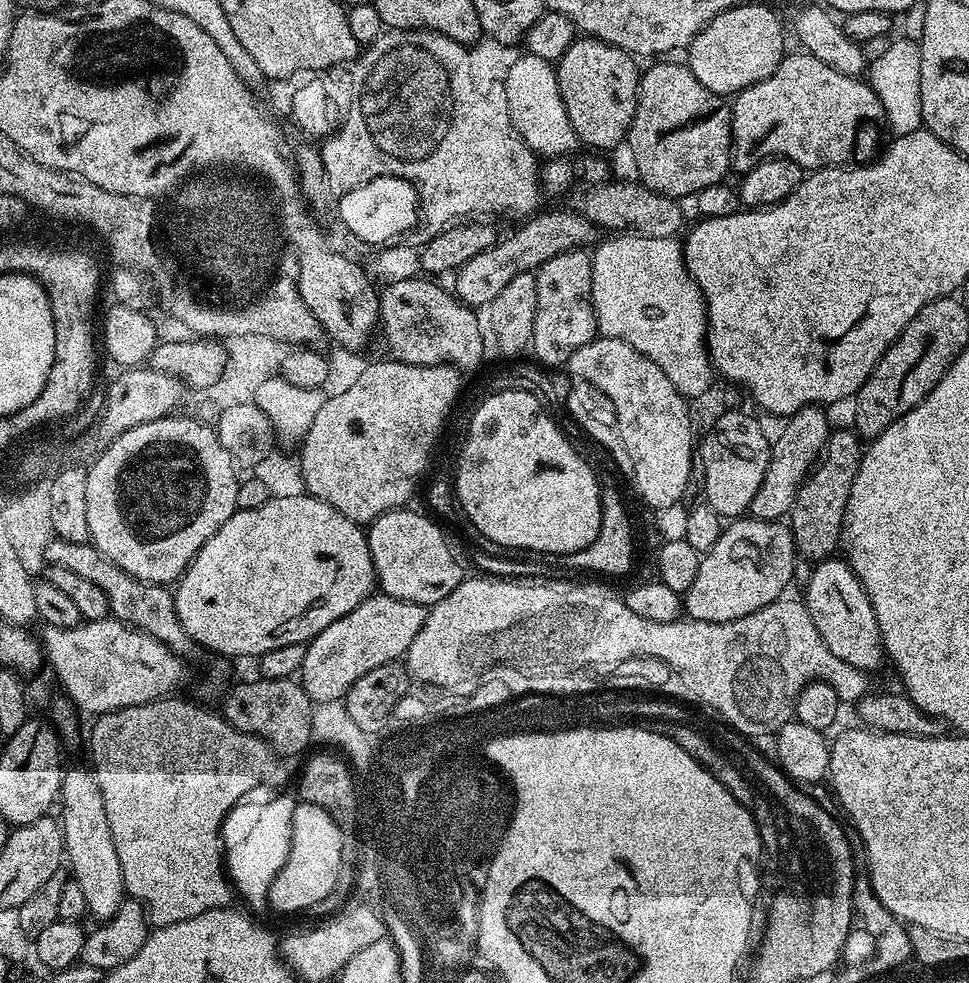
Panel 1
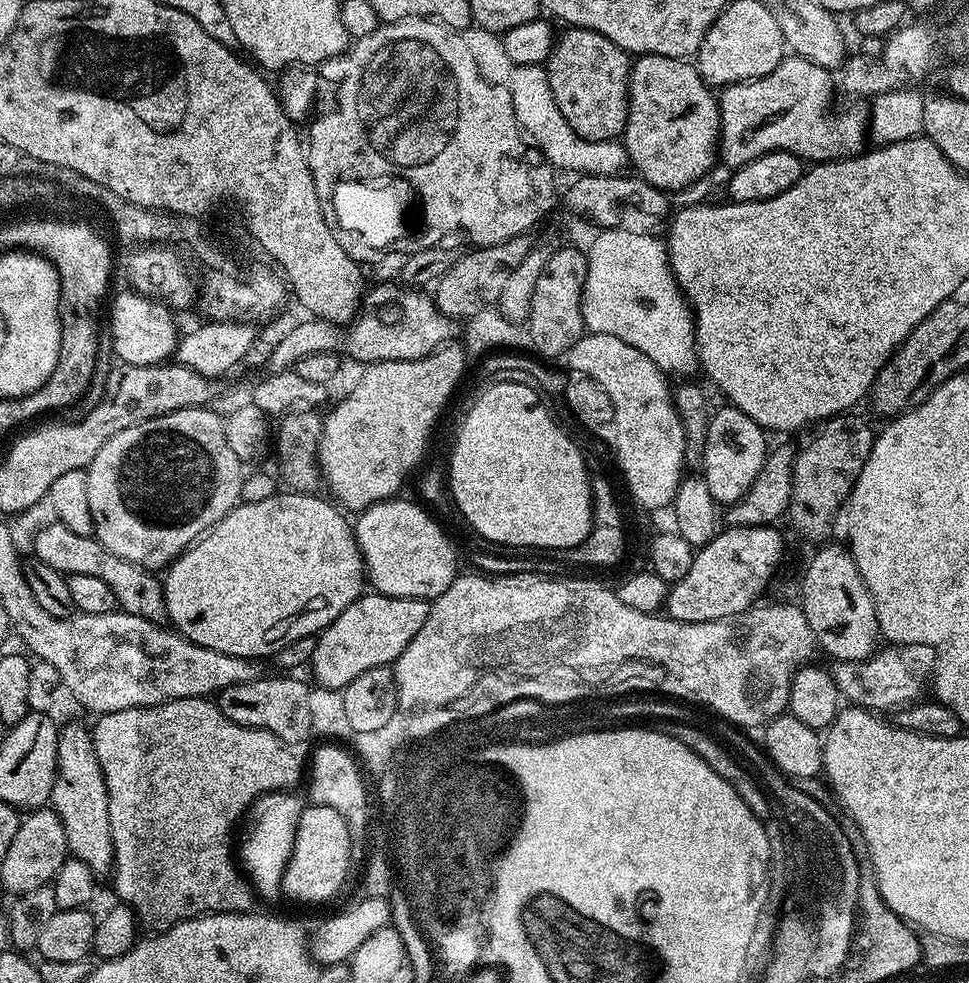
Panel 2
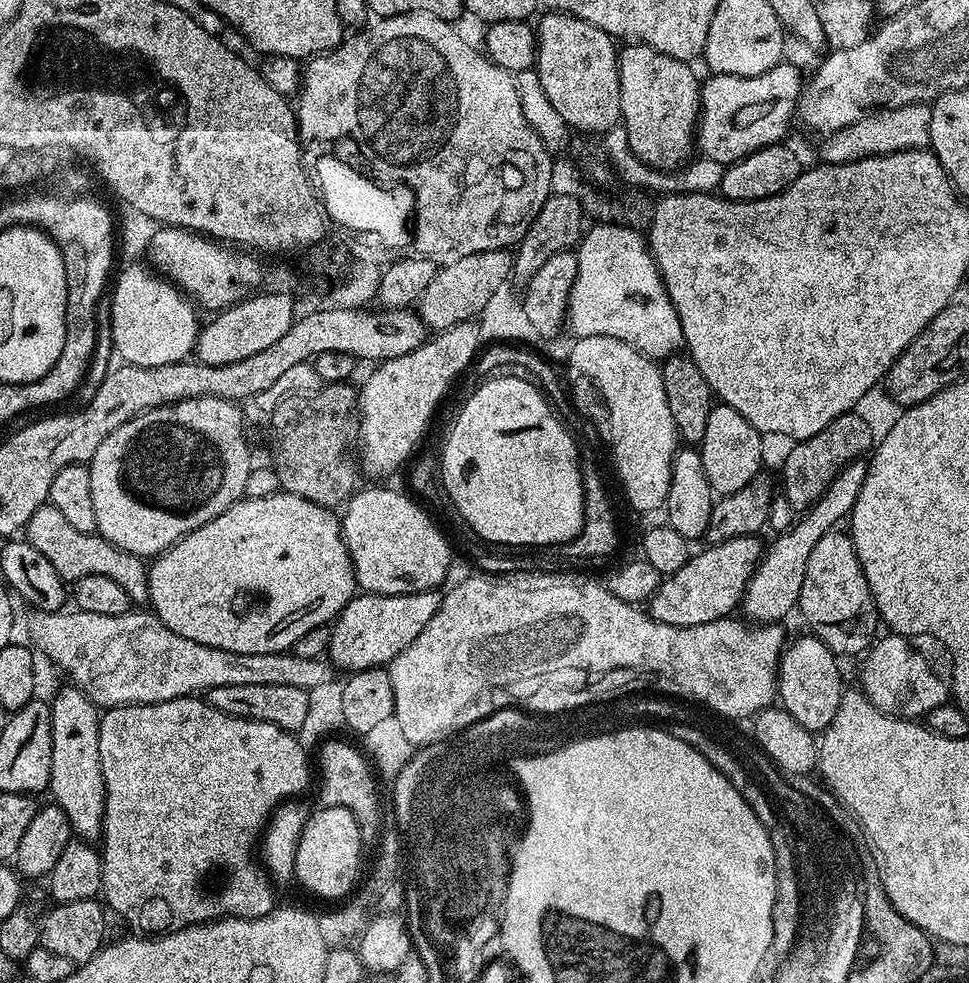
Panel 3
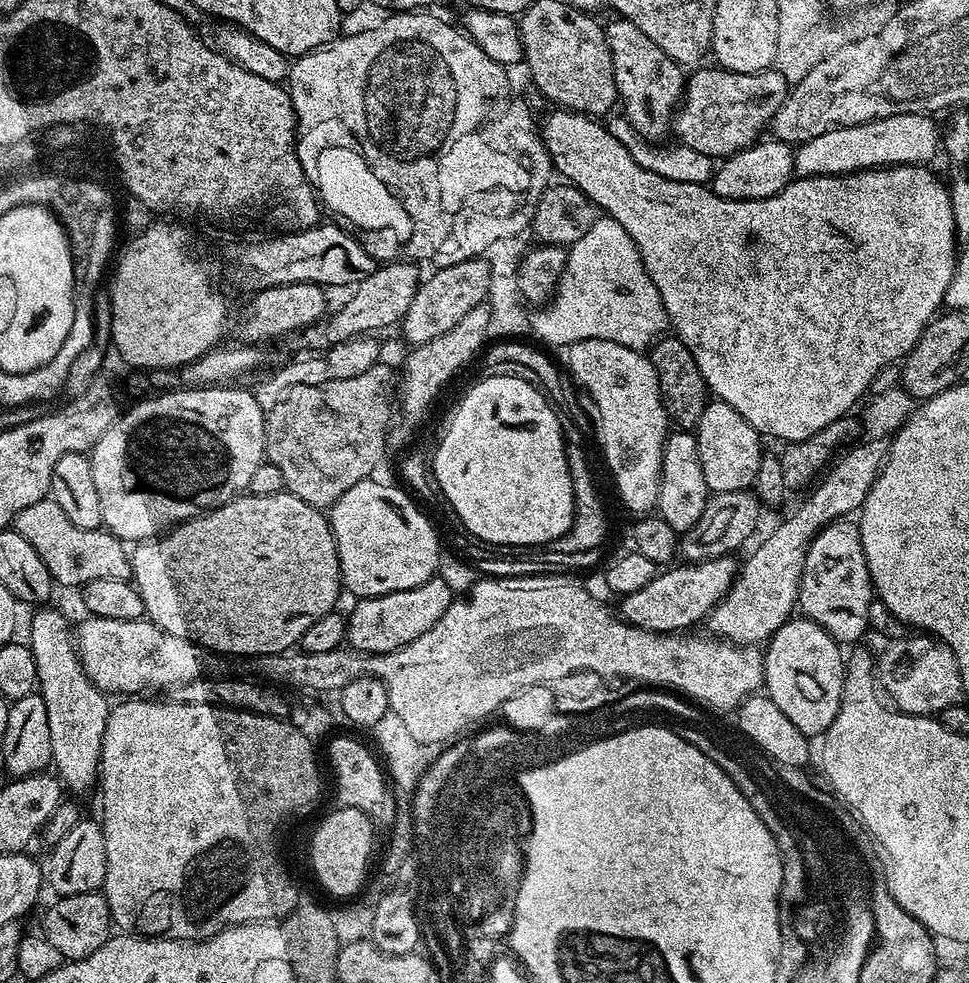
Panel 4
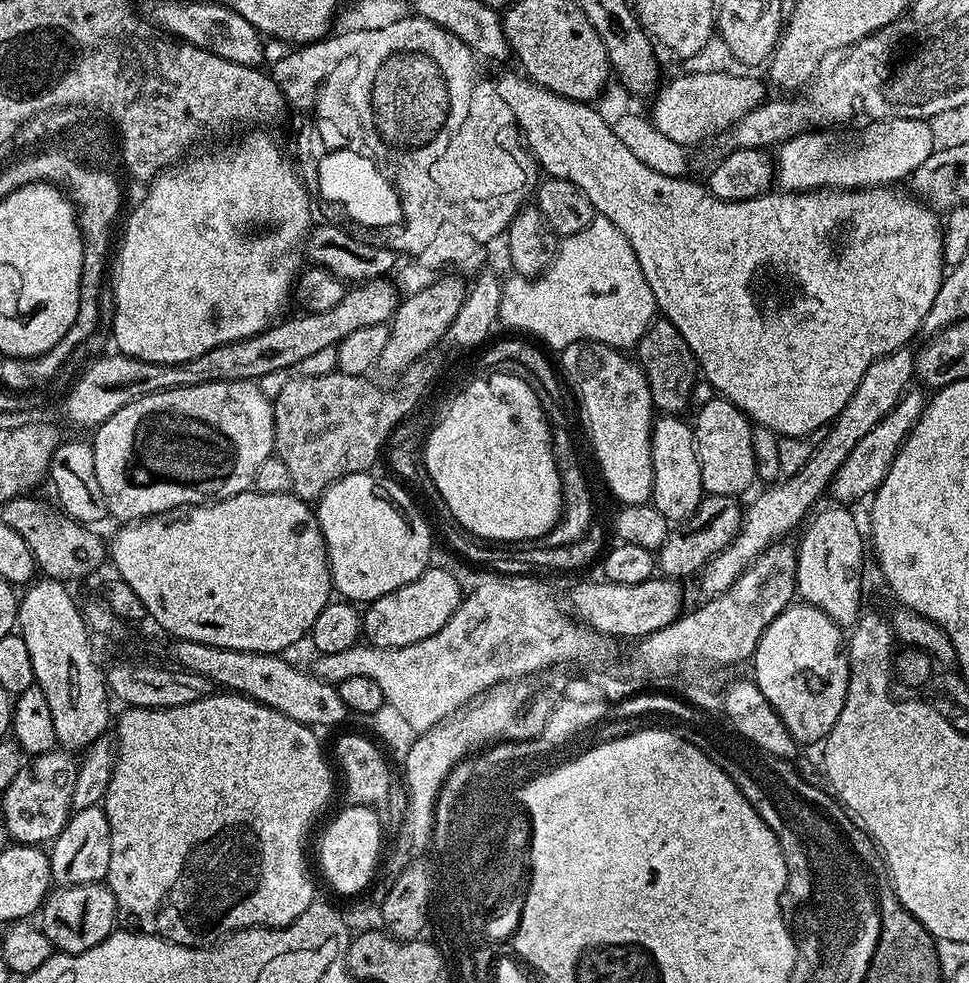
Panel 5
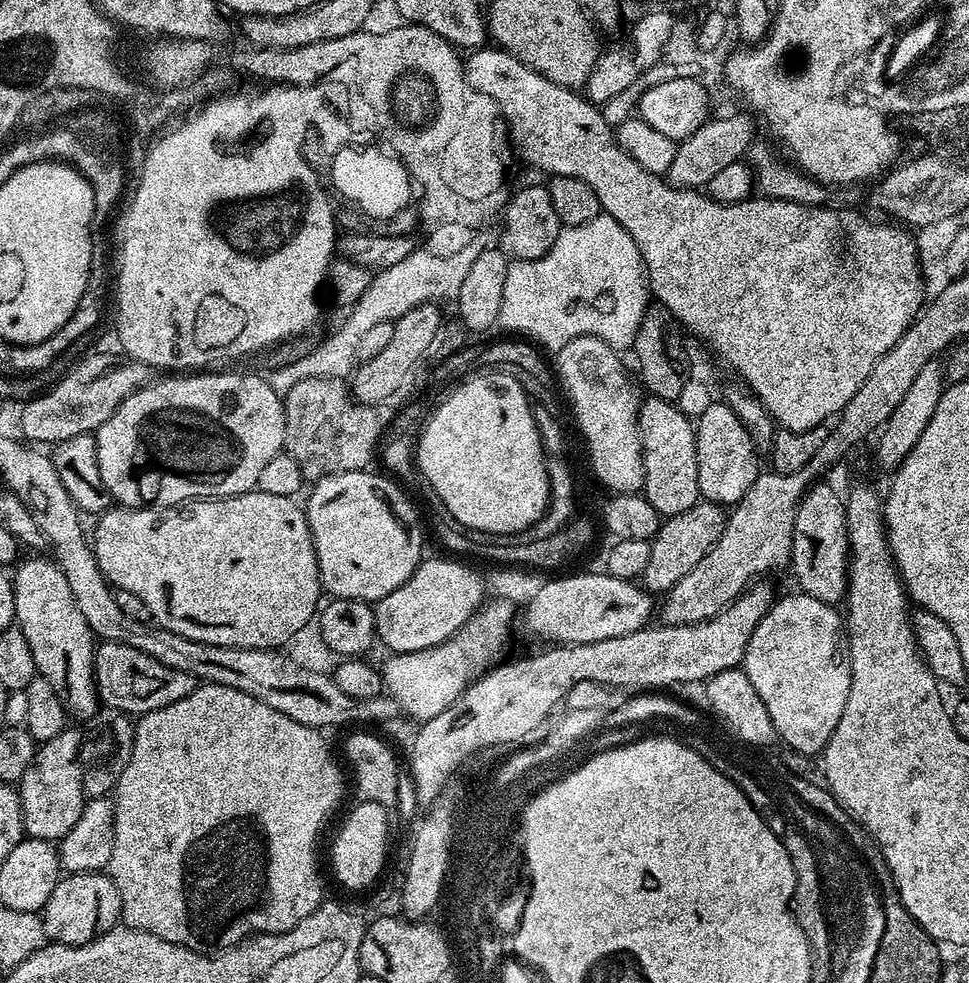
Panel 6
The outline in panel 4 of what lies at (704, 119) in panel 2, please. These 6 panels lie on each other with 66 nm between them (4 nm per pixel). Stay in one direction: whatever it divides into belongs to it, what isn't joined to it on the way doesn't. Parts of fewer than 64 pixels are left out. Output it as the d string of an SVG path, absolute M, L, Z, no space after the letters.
M612 18L604 24L606 34L606 46L610 46L610 58L614 62L614 82L616 83L616 94L619 103L622 105L622 114L634 126L638 134L642 134L645 140L653 142L659 141L659 136L669 135L674 124L674 113L684 95L684 85L686 83L686 72L675 60L668 57L638 26L634 26L632 20L623 18Z

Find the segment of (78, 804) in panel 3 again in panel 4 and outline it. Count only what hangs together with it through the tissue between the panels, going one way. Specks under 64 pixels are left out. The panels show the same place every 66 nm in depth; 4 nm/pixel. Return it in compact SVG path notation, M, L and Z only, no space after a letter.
M44 606L32 616L32 629L29 630L27 639L36 665L38 666L38 694L46 702L46 718L50 722L50 750L52 751L51 767L58 777L61 785L72 792L88 792L97 787L100 774L100 751L102 750L102 734L106 734L106 718L110 707L110 700L100 689L95 688L88 675L84 673L84 667L80 662L80 656L76 653L72 641L72 632L68 620L60 612Z

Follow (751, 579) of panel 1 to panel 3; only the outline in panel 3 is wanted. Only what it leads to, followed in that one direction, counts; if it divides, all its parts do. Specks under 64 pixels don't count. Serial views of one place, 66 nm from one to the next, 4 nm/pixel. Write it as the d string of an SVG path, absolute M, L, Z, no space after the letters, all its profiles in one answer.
M739 536L730 538L721 544L708 544L705 552L689 555L686 566L678 570L673 576L665 576L660 581L658 590L647 601L646 611L649 616L654 617L660 624L669 624L670 626L702 626L706 622L723 620L731 617L732 612L741 607L744 591L754 574L754 570L760 564L762 555L762 544L759 544L756 536Z

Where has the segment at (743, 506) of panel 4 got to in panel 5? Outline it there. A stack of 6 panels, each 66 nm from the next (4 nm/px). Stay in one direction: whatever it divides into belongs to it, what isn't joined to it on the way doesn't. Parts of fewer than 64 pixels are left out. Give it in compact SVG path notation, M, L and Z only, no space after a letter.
M709 496L694 510L694 514L668 533L666 542L658 549L658 568L665 577L695 577L712 557L719 554L740 533L742 504L735 496Z

